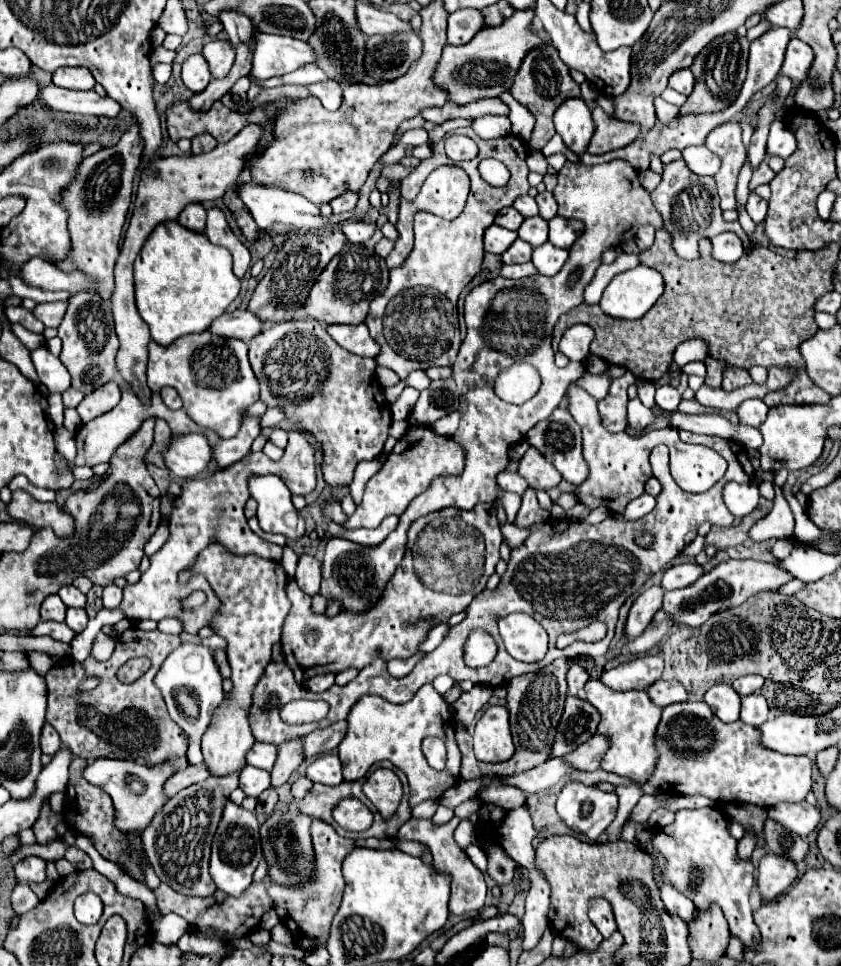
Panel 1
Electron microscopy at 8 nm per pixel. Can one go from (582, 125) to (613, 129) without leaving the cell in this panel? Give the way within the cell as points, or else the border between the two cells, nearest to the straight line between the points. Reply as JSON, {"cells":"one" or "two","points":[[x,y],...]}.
{"cells":"two","points":[[586,151],[587,146],[589,145],[589,142],[591,141],[591,138],[593,137],[593,134],[596,130],[596,125],[593,119],[594,110]]}

